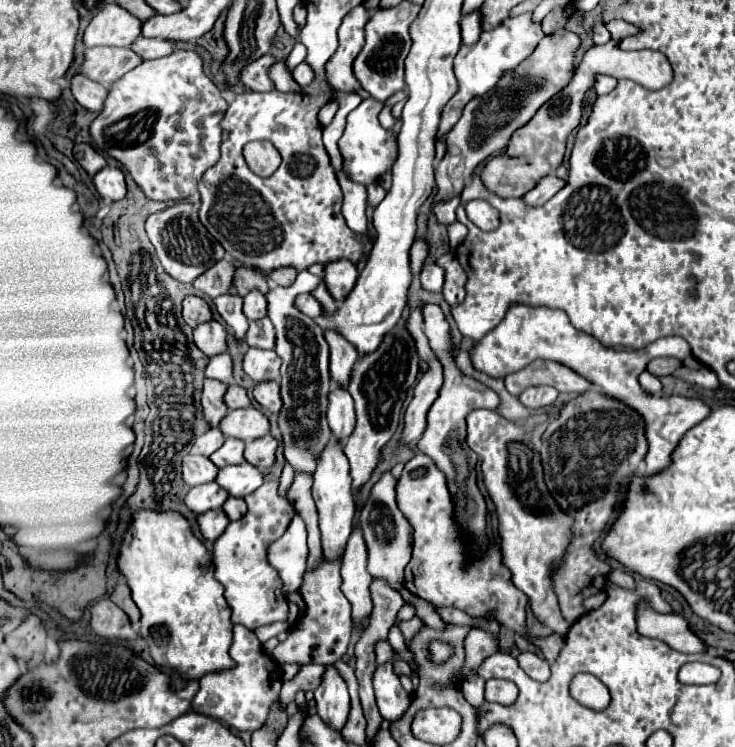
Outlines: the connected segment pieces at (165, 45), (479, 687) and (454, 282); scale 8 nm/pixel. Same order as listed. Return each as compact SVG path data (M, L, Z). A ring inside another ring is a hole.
M136 38L136 42L130 46L138 56L142 56L142 60L152 60L152 58L160 58L160 56L168 56L174 52L172 42L162 40L162 38Z
M472 676L464 682L464 696L466 700L472 704L473 707L478 707L478 704L482 704L482 690L485 689L485 680L482 680L480 676Z
M452 252L444 254L436 262L446 270L446 282L444 282L444 288L442 288L444 300L450 306L458 306L464 300L464 296L466 296L466 274L464 274L464 268L460 266L460 262L456 260L456 256Z

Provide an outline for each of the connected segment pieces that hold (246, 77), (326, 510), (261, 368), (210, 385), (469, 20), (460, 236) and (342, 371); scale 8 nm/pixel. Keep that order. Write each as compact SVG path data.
M264 54L262 58L258 58L256 62L248 64L242 74L240 74L240 84L246 90L254 90L254 92L268 92L274 88L272 80L268 78L268 68L274 64L274 58L270 54Z
M330 440L330 444L324 448L318 468L314 472L314 486L312 496L318 506L320 516L320 532L322 532L322 554L324 558L340 558L344 554L344 546L348 542L348 536L352 532L352 520L356 514L352 490L350 490L350 474L348 474L348 458L342 452L342 446L336 440Z
M250 348L244 356L244 372L254 382L266 382L266 380L280 382L280 364L282 360L274 350Z
M210 378L204 380L202 408L204 408L204 416L210 422L210 426L218 426L218 422L228 412L228 406L224 404L226 390L228 390L228 386L224 382L216 382L216 380L210 380Z
M476 10L476 14L462 16L460 26L462 26L462 42L464 44L472 44L472 42L476 42L480 38L480 32L482 32L480 22L482 22L480 10Z
M454 222L454 224L448 226L448 244L450 244L450 250L452 250L452 252L460 246L460 242L462 242L464 238L466 238L466 226L464 226L464 224Z
M328 330L326 332L326 342L330 344L330 374L336 386L348 386L348 382L352 380L352 366L356 364L356 350L352 346L348 346L348 342L338 336L336 332Z

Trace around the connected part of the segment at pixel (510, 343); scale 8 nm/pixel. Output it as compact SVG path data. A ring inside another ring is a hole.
M512 304L506 312L504 320L488 332L476 346L472 348L472 362L474 366L494 378L504 378L506 374L518 372L524 366L528 366L532 360L556 360L580 376L584 376L590 384L600 386L602 394L608 398L614 398L640 414L644 420L644 434L648 438L648 454L644 458L646 462L646 474L660 472L670 462L670 452L676 448L678 440L698 422L702 422L710 414L710 406L704 404L698 398L686 398L686 396L652 396L642 390L638 376L644 370L646 362L656 356L684 356L690 354L690 346L684 338L672 336L658 340L642 350L614 350L602 346L596 338L576 330L568 314L564 310L552 310L552 308L536 308L526 304Z

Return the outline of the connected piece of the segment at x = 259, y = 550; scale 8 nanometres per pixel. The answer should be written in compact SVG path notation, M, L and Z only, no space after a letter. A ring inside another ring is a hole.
M264 482L244 500L248 512L240 520L230 522L224 534L214 542L214 576L224 586L226 602L232 608L232 624L256 630L264 624L288 620L288 602L282 592L282 582L266 560L266 548L286 532L294 516L294 506L278 496L278 482Z

